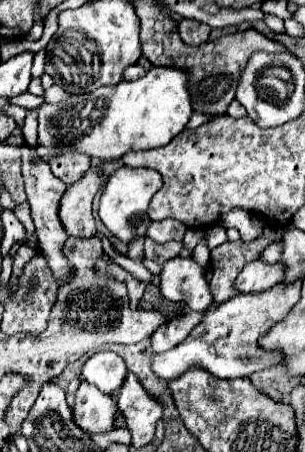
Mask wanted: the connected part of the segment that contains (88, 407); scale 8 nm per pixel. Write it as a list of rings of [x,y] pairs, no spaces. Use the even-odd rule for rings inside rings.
[[[83,380],[75,392],[73,420],[91,436],[97,432],[111,432],[117,420],[117,402],[113,396],[103,394]]]

